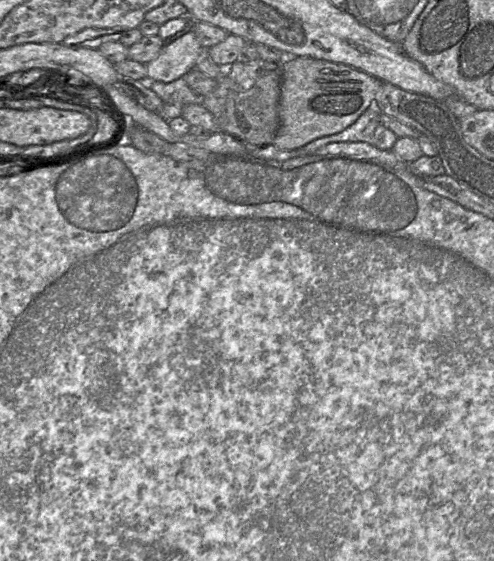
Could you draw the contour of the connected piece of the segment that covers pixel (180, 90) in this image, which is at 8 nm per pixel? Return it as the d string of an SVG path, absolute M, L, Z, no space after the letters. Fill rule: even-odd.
M183 77L170 83L148 81L148 87L163 101L163 107L159 115L166 121L180 117L183 107L187 104L203 105L205 96L194 92Z

